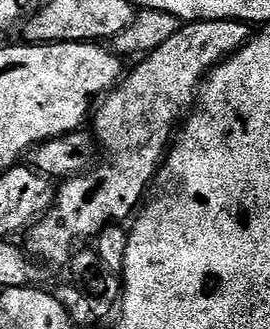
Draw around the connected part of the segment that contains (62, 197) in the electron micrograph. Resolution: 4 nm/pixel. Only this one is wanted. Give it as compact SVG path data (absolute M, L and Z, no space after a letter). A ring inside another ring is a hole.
M230 20L189 22L181 25L180 30L161 47L148 52L143 60L137 61L140 63L133 70L131 67L121 77L115 89L94 110L94 118L96 114L94 137L102 154L108 157L108 162L59 183L54 194L52 209L43 214L37 222L32 223L23 235L23 238L25 237L24 242L22 241L24 253L37 263L45 262L48 266L67 267L78 247L87 243L84 242L87 238L88 241L95 240L102 232L102 228L127 223L145 201L152 179L156 177L156 171L160 169L160 163L164 161L164 155L168 153L172 145L178 127L185 121L186 115L191 111L198 97L200 83L204 81L213 66L242 49L249 37L249 27L242 22Z

